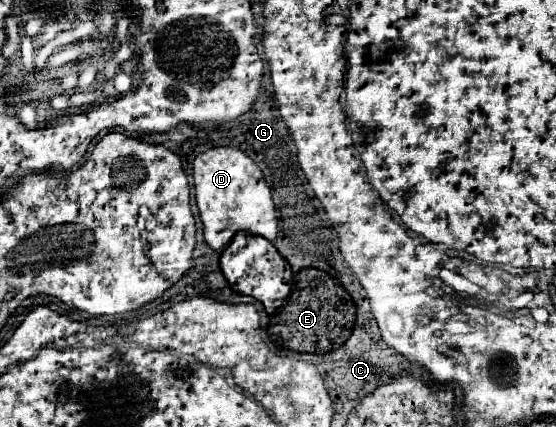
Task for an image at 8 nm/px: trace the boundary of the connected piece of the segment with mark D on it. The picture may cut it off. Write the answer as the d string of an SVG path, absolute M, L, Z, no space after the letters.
M213 147L197 155L193 163L193 183L203 235L211 249L221 251L239 231L249 231L273 241L279 233L277 211L261 169L243 151L233 147Z

